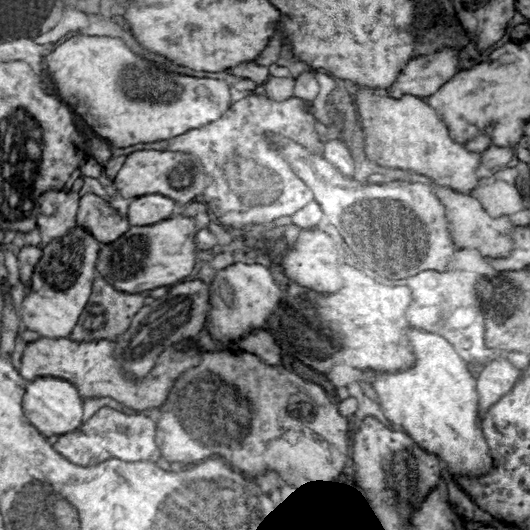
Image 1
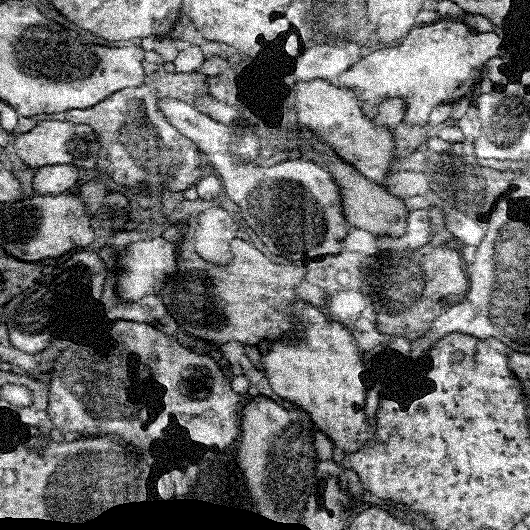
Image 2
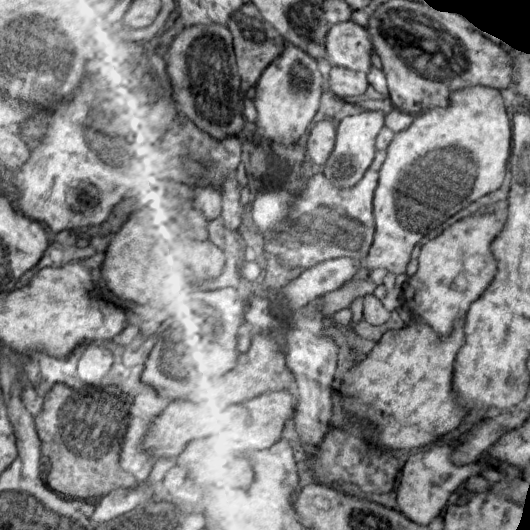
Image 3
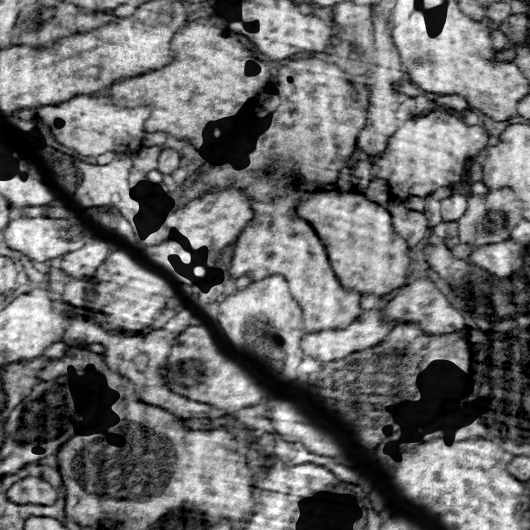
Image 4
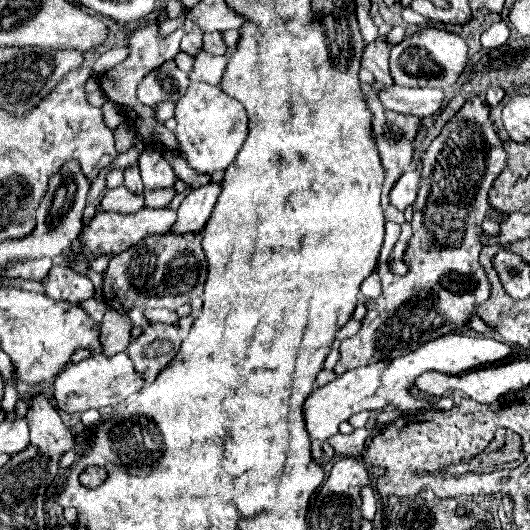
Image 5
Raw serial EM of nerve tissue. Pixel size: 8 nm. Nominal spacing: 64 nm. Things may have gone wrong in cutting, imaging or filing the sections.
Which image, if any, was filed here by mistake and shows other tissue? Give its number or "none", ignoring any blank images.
5

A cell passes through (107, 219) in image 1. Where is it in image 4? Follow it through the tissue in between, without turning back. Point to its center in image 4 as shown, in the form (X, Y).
(3, 272)

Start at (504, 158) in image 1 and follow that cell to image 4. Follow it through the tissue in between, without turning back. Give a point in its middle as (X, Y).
(413, 225)

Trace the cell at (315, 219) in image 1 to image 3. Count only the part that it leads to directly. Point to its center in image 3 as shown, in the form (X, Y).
(250, 271)

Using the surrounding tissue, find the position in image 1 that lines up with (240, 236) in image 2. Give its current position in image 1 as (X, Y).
(340, 258)

